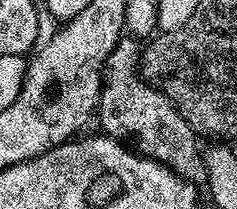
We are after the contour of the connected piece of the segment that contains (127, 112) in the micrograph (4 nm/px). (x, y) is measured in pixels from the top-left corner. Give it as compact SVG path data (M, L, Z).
M131 36L121 37L119 44L110 52L110 56L104 62L104 68L100 72L100 105L98 107L98 122L105 135L109 138L128 140L133 134L136 137L135 149L143 154L145 158L153 158L156 162L161 162L168 166L180 178L188 182L197 184L205 181L204 177L204 155L202 146L199 146L198 135L193 130L192 125L180 115L178 108L160 90L156 90L149 82L144 81L143 74L138 67L142 46L137 39Z

